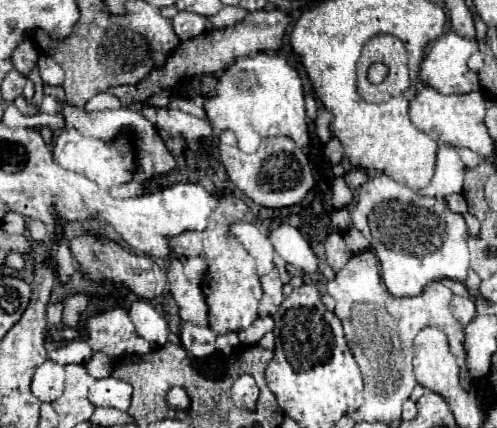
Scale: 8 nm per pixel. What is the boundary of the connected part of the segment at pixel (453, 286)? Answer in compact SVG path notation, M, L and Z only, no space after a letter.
M444 278L444 280L440 280L444 286L448 286L454 294L458 294L458 296L466 296L466 298L470 298L470 300L474 300L476 302L476 296L464 286L464 282L458 282L458 280L448 280L448 278Z

